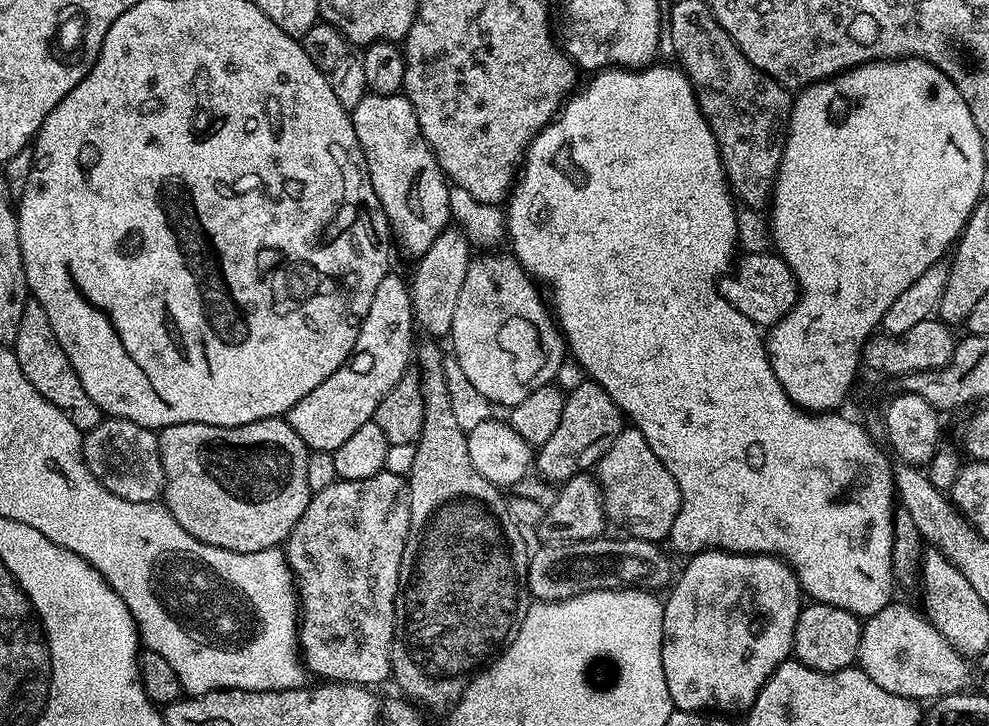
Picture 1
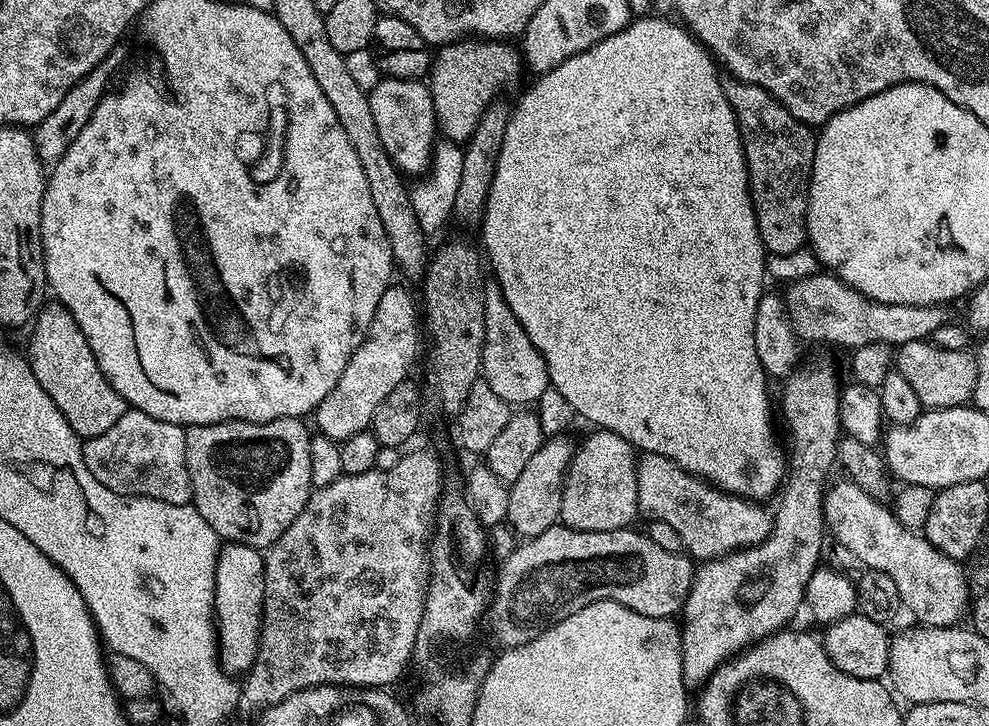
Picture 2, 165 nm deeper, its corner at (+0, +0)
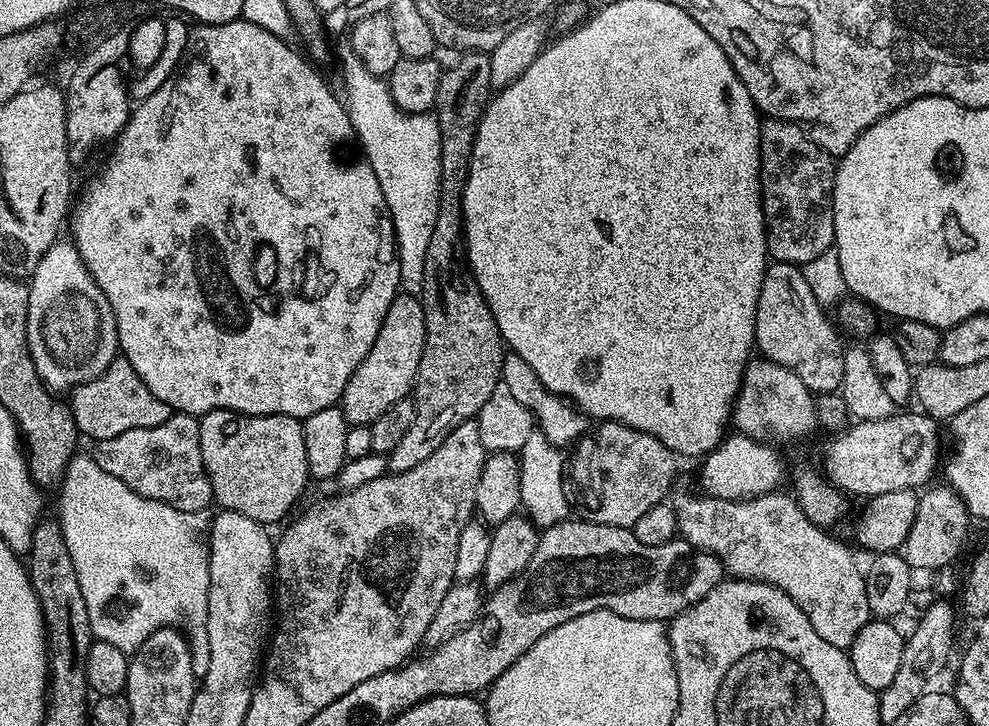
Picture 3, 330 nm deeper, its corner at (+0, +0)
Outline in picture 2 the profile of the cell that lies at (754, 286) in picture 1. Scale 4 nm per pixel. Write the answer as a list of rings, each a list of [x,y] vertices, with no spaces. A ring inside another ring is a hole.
[[[817,272],[795,280],[784,294],[789,320],[805,342],[826,342],[855,350],[872,344],[900,347],[906,342],[927,340],[934,331],[949,323],[952,316],[945,305],[910,306],[904,303],[879,303],[841,282],[829,272]]]

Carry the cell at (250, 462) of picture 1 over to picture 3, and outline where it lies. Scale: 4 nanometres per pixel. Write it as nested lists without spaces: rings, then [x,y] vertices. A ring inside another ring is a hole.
[[[221,408],[199,417],[199,421],[202,462],[210,478],[213,501],[217,505],[220,503],[221,509],[246,514],[246,518],[254,518],[265,526],[278,523],[310,484],[306,442],[302,442],[303,423],[294,416],[242,416]]]

